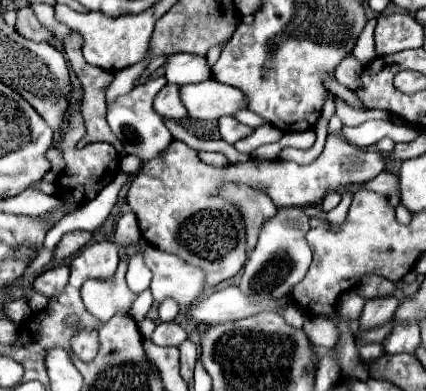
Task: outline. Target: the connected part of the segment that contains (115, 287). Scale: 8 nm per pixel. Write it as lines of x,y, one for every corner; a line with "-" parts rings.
120,259
116,275
112,279
88,279
82,285
84,305
100,321
108,321
116,313
128,313
136,299
136,293
128,289
124,279
126,267
128,261

